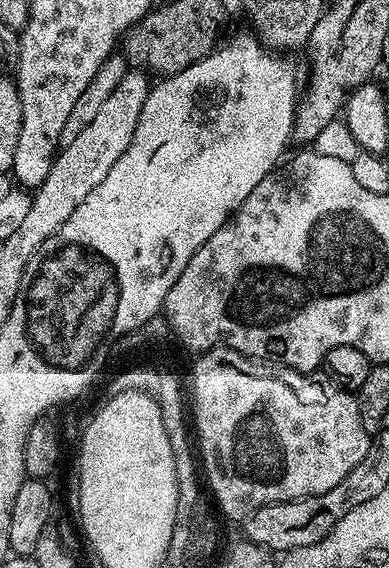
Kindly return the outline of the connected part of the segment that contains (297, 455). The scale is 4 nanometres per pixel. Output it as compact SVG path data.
M218 346L210 348L209 351L200 353L193 364L193 408L191 404L191 420L197 423L197 440L201 443L199 448L199 460L203 465L203 476L209 479L209 488L213 491L213 496L217 499L217 504L221 507L221 512L225 516L230 516L238 522L244 521L253 515L255 510L259 510L268 504L285 504L289 500L302 500L308 496L322 496L331 490L331 486L339 486L359 462L367 454L371 443L371 433L363 426L363 418L359 414L357 397L352 392L346 392L337 387L332 380L313 380L312 375L297 372L294 368L284 366L274 366L269 362L258 362L248 356L241 355L240 352L228 346Z

